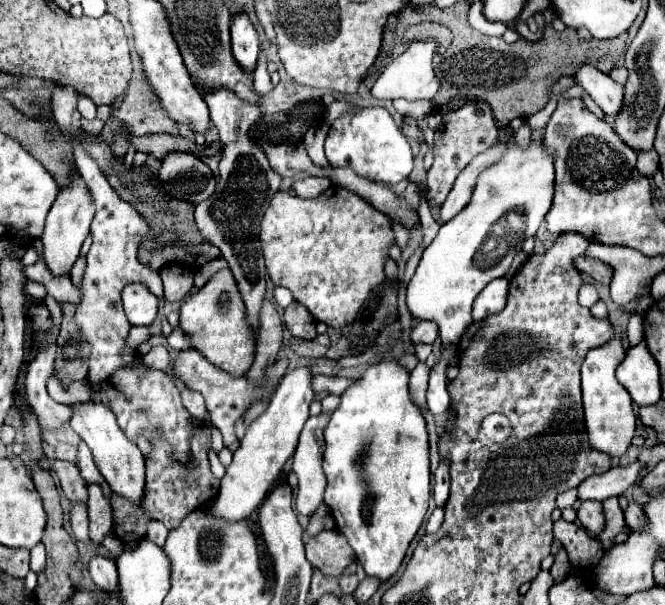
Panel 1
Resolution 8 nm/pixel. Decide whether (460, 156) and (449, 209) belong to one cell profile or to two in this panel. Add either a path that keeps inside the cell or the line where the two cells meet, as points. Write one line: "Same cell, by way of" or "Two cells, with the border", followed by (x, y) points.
Two cells, with the border (440, 208), (444, 204), (448, 193), (452, 190), (458, 175), (480, 153)

